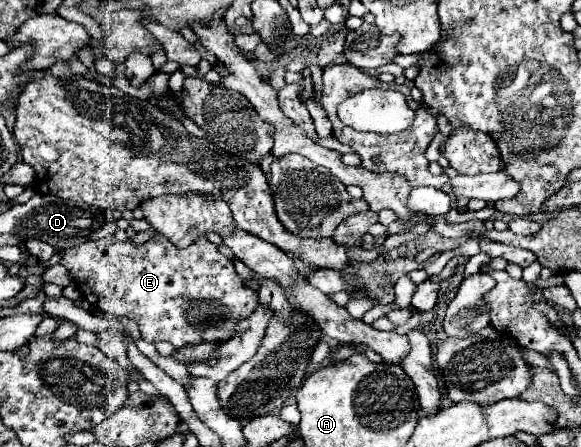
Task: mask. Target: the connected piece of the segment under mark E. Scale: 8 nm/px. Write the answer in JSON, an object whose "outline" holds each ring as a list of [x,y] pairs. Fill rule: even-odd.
{"outline":[[[161,233],[141,245],[135,245],[131,239],[117,241],[111,235],[99,241],[85,241],[75,249],[65,249],[59,263],[67,267],[75,283],[79,281],[79,291],[91,307],[135,321],[141,331],[141,339],[149,343],[167,341],[177,349],[199,343],[223,343],[235,337],[237,321],[247,319],[257,307],[257,291],[243,285],[241,277],[233,267],[233,261],[221,255],[207,237],[199,237],[195,245],[191,245],[191,249],[175,249],[175,245],[171,245],[171,241],[167,241],[167,237],[163,237]],[[97,257],[103,257],[103,265],[97,265]]]}

